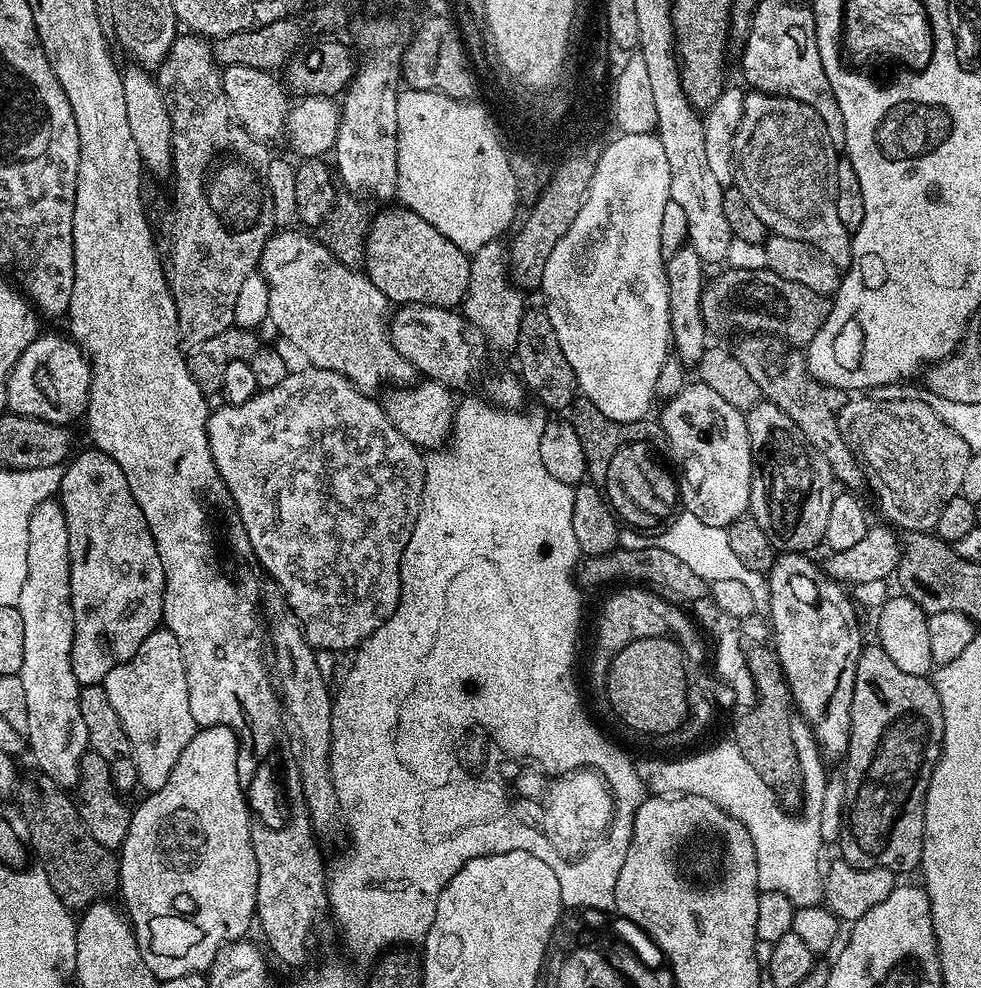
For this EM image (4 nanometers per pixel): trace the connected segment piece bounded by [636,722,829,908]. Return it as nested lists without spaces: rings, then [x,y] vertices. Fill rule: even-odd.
[[[803,722],[791,725],[793,730],[794,746],[797,750],[797,758],[800,763],[800,776],[802,783],[802,811],[804,818],[800,820],[788,819],[780,815],[780,809],[773,807],[772,796],[766,791],[764,784],[749,778],[738,778],[735,774],[735,756],[729,747],[719,747],[715,743],[709,746],[705,752],[696,752],[693,756],[684,756],[681,760],[644,760],[636,764],[636,772],[642,778],[645,789],[652,794],[679,794],[682,796],[701,796],[710,798],[722,810],[726,810],[735,820],[742,822],[754,842],[754,854],[758,862],[758,886],[761,891],[779,891],[789,899],[796,908],[814,907],[824,899],[824,877],[822,864],[820,868],[820,848],[822,841],[819,834],[819,814],[822,812],[823,795],[826,794],[826,786],[829,773],[824,772],[825,757],[820,747],[812,737],[812,730]]]

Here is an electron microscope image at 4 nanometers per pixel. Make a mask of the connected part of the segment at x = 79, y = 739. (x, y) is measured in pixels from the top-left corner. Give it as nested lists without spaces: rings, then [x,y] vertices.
[[[55,499],[43,500],[30,518],[29,549],[26,555],[27,573],[23,583],[19,610],[22,614],[22,630],[26,633],[26,654],[22,658],[20,681],[26,690],[26,748],[36,759],[35,767],[68,790],[80,779],[80,760],[89,751],[86,722],[82,722],[80,705],[81,684],[74,678],[72,669],[72,639],[74,638],[74,614],[70,598],[70,546],[66,534],[64,510]]]

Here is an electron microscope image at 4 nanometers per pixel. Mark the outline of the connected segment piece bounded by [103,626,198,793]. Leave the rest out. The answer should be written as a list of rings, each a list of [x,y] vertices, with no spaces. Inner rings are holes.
[[[157,628],[131,658],[106,674],[103,686],[110,698],[110,706],[114,706],[130,738],[139,787],[149,793],[166,786],[170,770],[174,770],[182,750],[186,750],[190,738],[194,738],[198,730],[194,714],[190,714],[190,694],[178,638],[174,638],[169,628]]]

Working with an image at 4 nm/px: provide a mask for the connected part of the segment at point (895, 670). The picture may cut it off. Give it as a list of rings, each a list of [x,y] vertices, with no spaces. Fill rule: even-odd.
[[[872,642],[865,643],[860,649],[858,665],[855,666],[855,686],[864,692],[872,688],[872,692],[876,692],[876,700],[880,700],[880,704],[888,704],[892,712],[900,712],[901,720],[904,720],[904,712],[908,712],[909,720],[924,720],[924,724],[932,724],[932,740],[928,740],[928,760],[937,763],[944,747],[944,707],[938,698],[935,683],[928,676],[912,680],[912,674],[901,670],[879,643]],[[884,692],[912,694],[912,708],[900,708],[900,704],[892,704],[892,700],[888,700]]]

